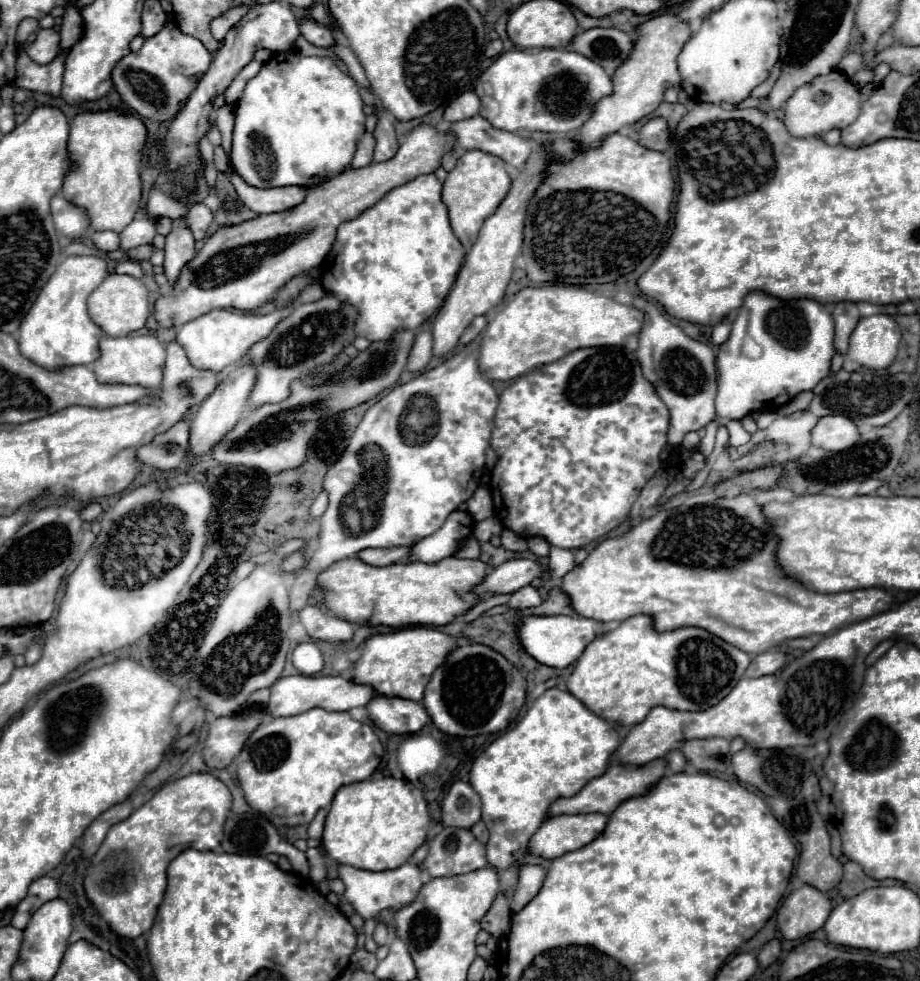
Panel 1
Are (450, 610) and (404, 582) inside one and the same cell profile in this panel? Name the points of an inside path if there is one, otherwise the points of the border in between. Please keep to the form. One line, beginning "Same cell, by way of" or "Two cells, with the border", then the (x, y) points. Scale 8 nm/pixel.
Same cell, by way of (451, 596), (430, 591)

